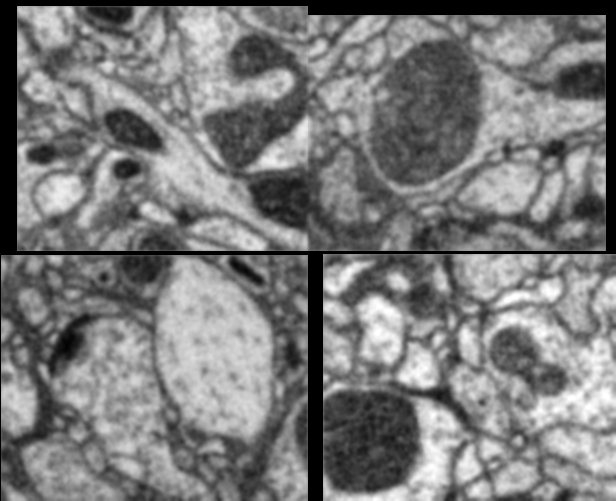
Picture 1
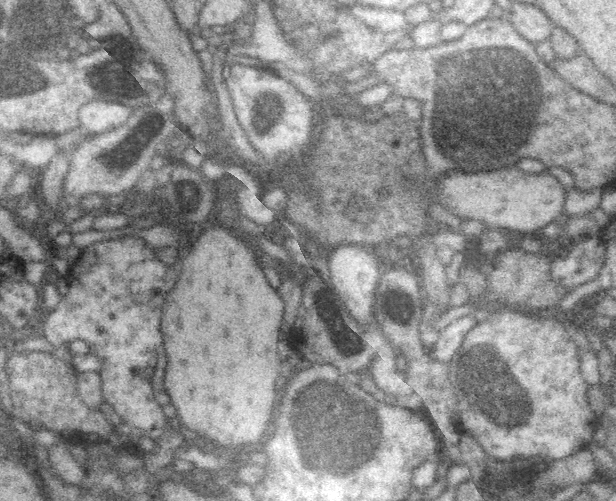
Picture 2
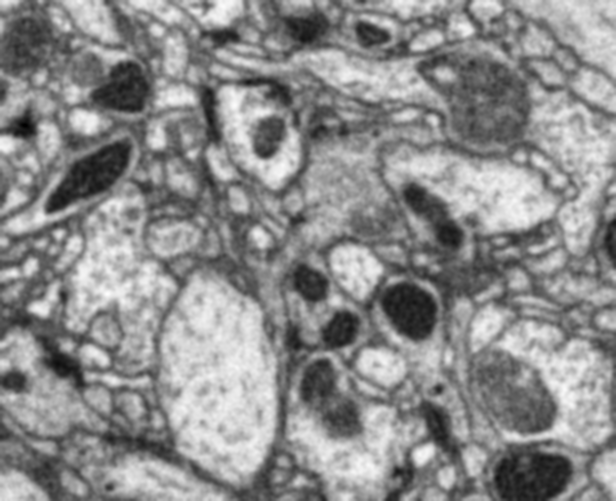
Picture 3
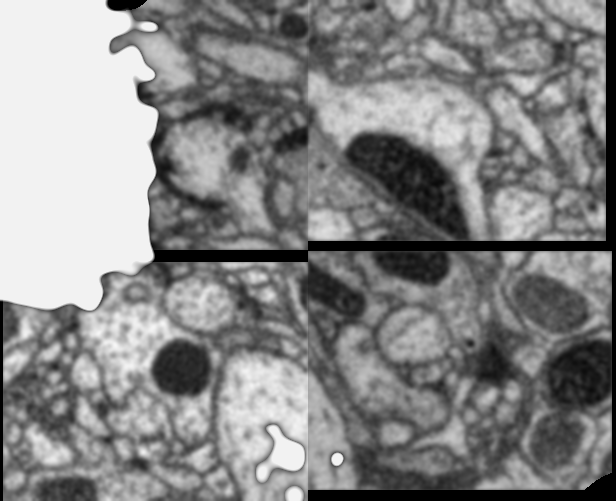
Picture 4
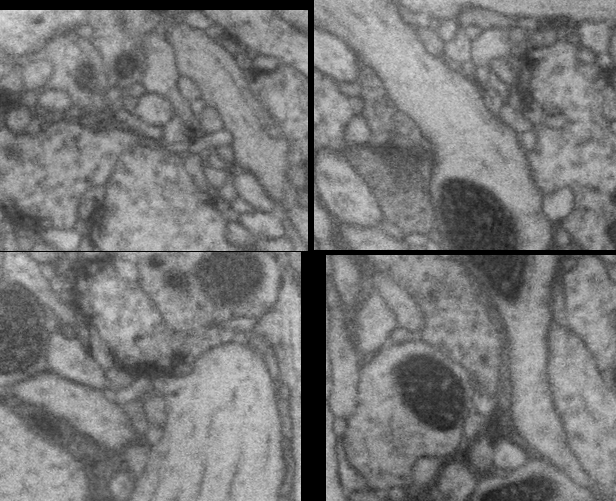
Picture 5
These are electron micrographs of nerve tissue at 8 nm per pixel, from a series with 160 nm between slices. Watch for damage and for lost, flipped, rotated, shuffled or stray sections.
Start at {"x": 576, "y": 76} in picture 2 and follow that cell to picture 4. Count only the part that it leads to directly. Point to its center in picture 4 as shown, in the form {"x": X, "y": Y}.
{"x": 522, "y": 6}

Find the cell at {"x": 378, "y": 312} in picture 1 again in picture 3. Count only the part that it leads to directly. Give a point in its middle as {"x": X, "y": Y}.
{"x": 354, "y": 266}

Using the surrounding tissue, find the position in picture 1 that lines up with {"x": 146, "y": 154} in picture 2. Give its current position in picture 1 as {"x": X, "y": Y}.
{"x": 114, "y": 223}

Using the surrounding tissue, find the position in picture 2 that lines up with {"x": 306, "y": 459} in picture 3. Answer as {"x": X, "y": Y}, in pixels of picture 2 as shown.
{"x": 304, "y": 469}

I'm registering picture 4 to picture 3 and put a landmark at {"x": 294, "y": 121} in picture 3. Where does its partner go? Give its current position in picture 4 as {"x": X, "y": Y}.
{"x": 252, "y": 133}

